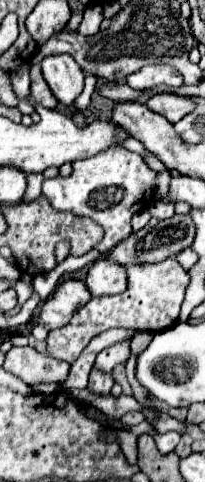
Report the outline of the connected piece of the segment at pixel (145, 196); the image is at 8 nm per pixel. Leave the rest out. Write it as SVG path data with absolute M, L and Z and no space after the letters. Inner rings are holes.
M111 146L93 158L73 162L71 176L47 178L43 182L43 194L57 210L67 210L77 216L89 216L91 220L97 220L103 226L105 236L95 248L105 254L131 234L131 216L151 204L155 176L157 174L143 162L139 154Z

